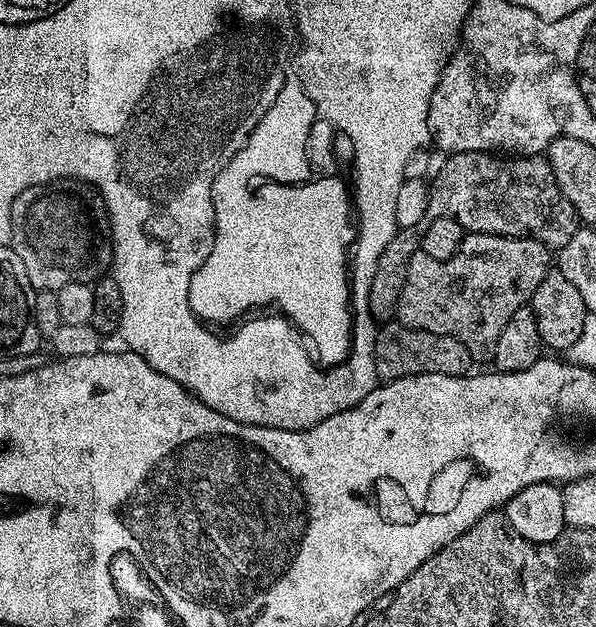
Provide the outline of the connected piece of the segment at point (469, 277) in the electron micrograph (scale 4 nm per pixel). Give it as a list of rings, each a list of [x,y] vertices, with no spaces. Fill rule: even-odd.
[[[466,232],[459,251],[455,251],[451,259],[431,259],[431,255],[419,251],[409,260],[407,283],[403,283],[403,295],[399,295],[396,320],[408,329],[451,335],[471,351],[474,362],[489,363],[495,355],[495,347],[499,347],[499,335],[503,335],[503,327],[507,327],[511,315],[532,302],[539,283],[543,283],[550,272],[551,250],[535,239]]]

